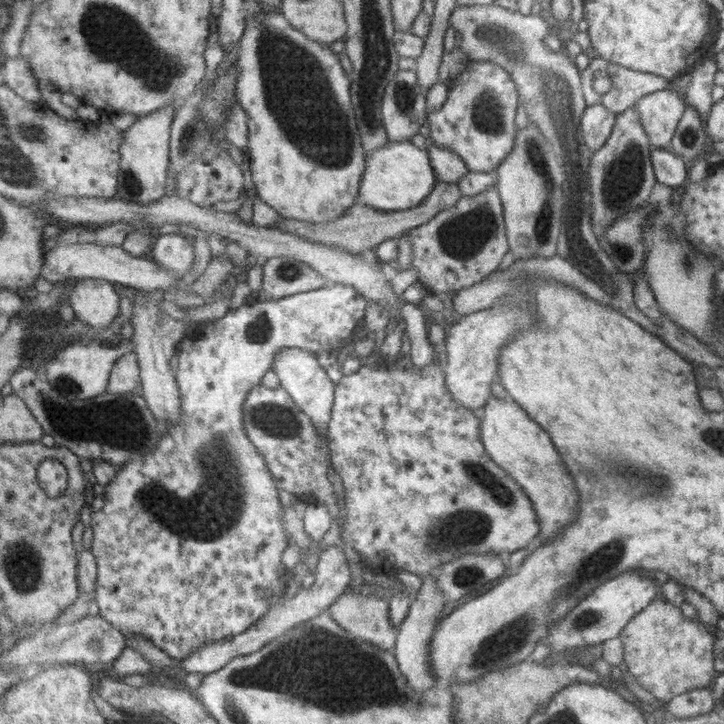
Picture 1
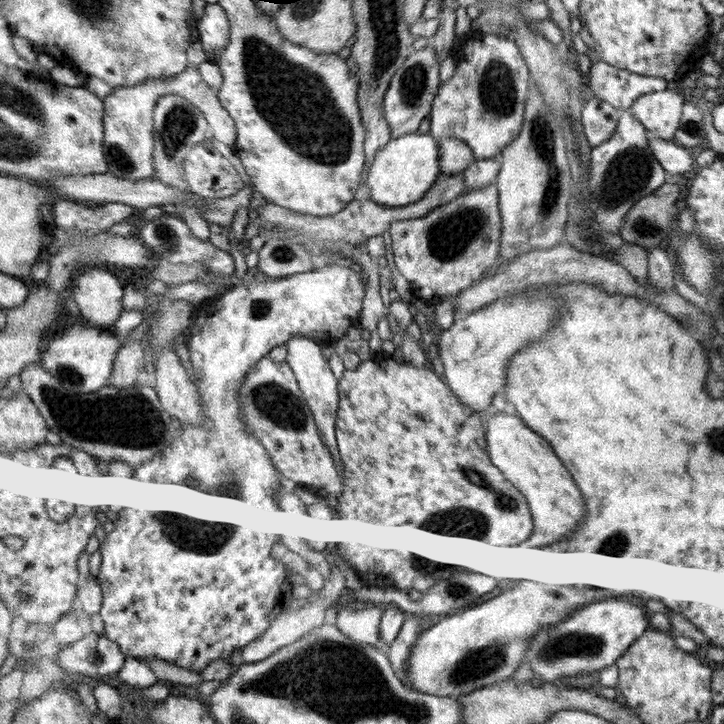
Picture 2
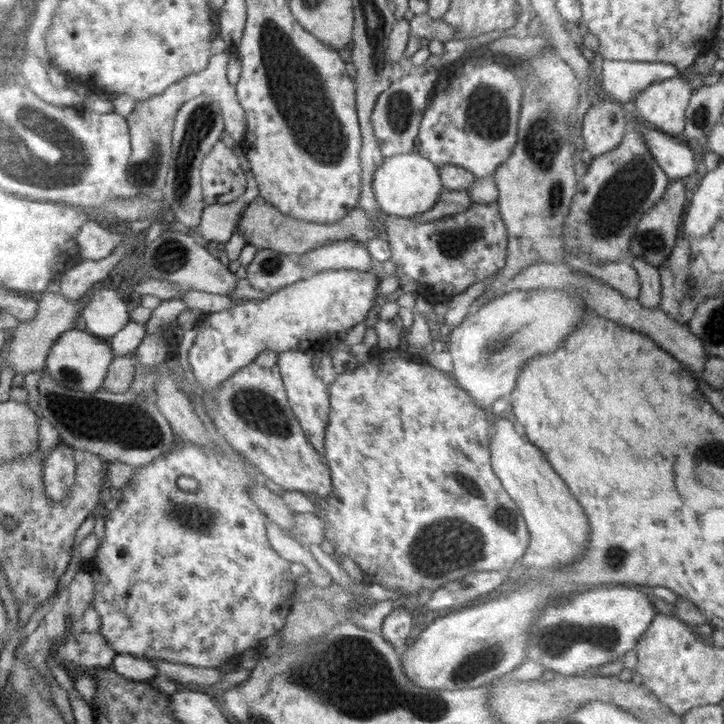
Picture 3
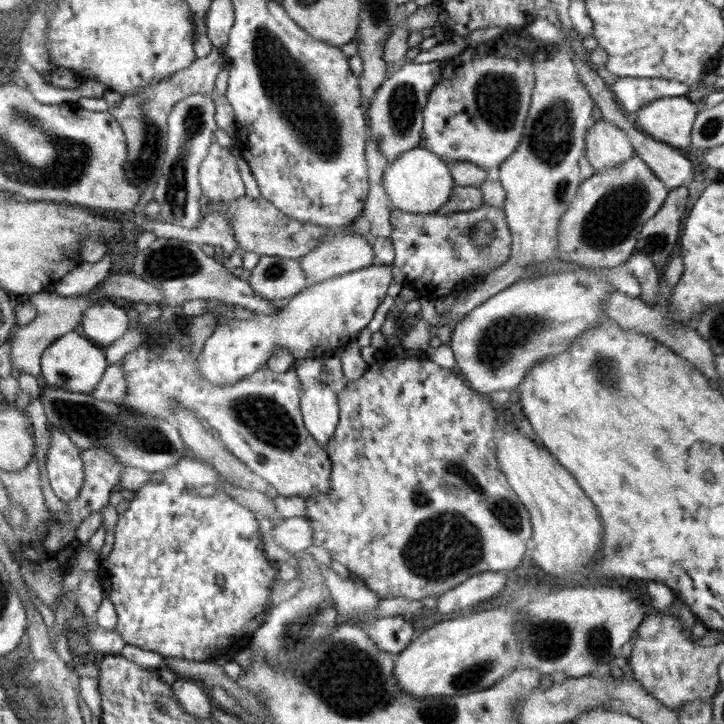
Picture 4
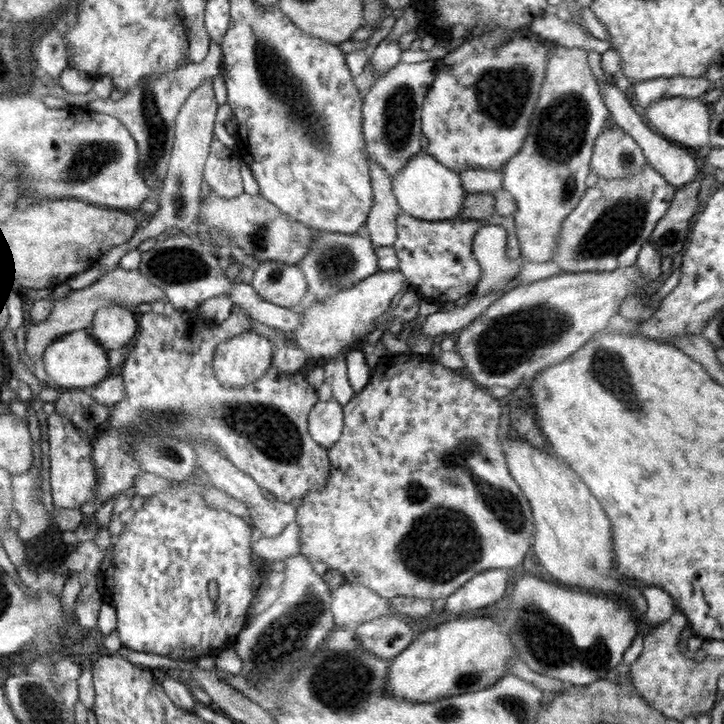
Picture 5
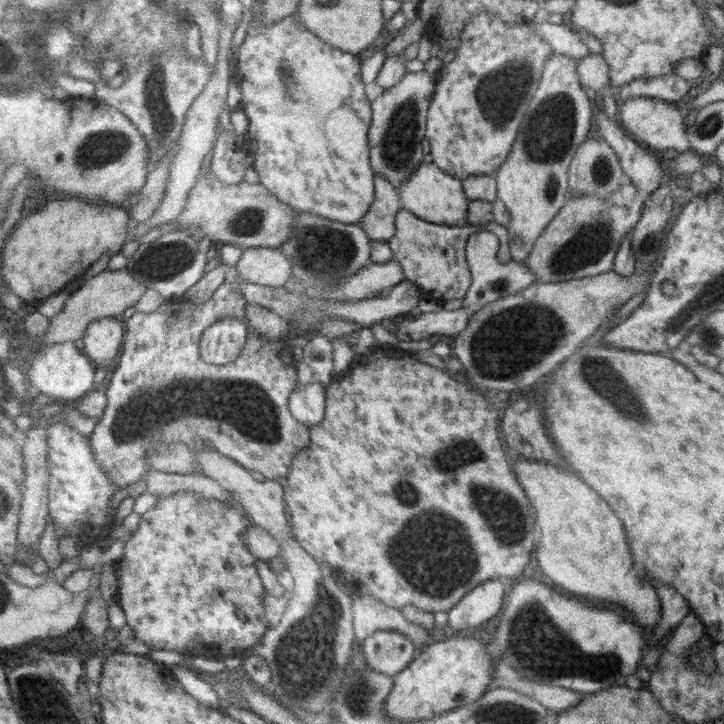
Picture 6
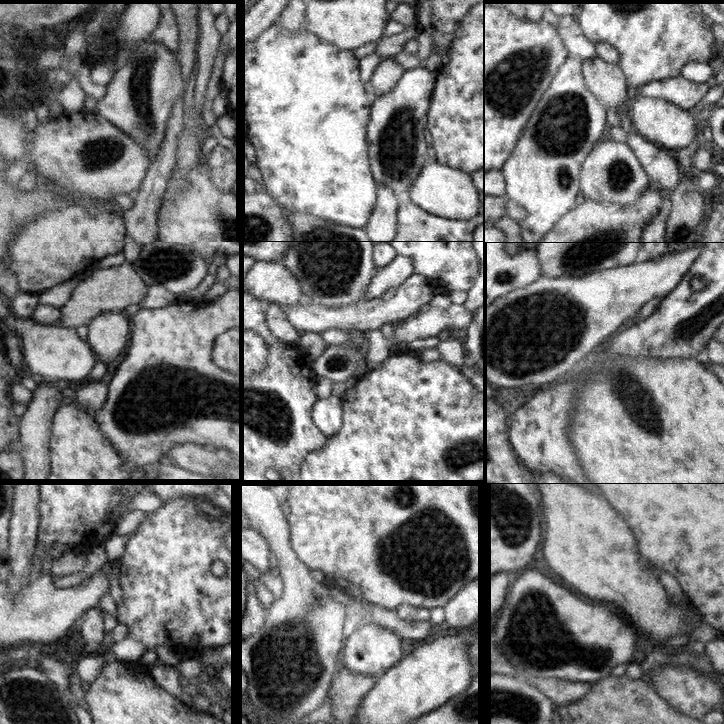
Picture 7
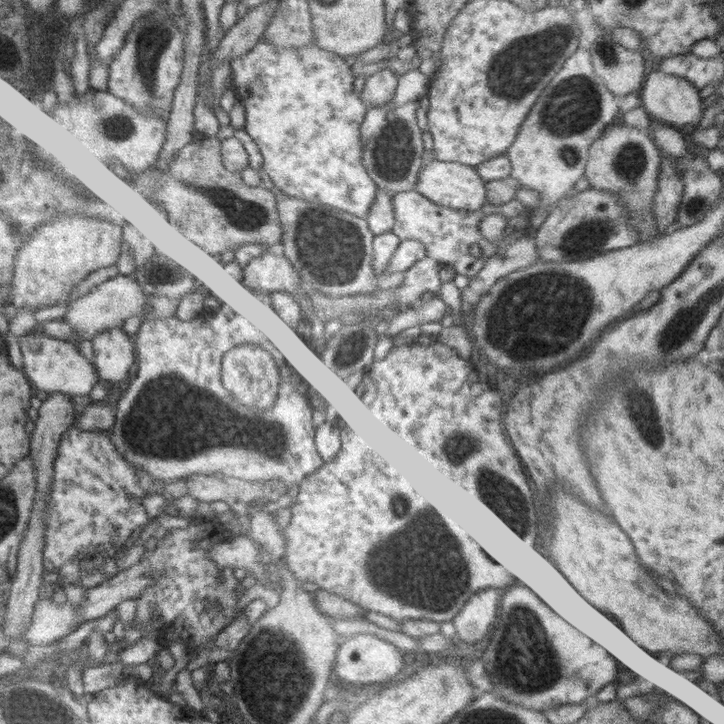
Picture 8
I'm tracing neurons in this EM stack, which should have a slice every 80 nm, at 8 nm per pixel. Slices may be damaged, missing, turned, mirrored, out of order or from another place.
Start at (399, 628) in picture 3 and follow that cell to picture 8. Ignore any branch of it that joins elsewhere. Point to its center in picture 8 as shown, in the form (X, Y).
(366, 660)

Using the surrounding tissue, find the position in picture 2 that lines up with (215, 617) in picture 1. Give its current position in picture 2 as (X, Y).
(220, 627)

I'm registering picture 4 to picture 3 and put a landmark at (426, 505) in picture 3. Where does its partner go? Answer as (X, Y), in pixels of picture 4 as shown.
(425, 501)

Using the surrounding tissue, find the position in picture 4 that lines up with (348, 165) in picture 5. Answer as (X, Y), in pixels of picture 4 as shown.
(350, 164)

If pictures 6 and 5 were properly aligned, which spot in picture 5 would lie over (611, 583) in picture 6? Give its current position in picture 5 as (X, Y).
(603, 579)

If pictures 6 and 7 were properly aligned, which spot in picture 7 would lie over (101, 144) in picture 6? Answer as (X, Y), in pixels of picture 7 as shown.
(90, 152)

